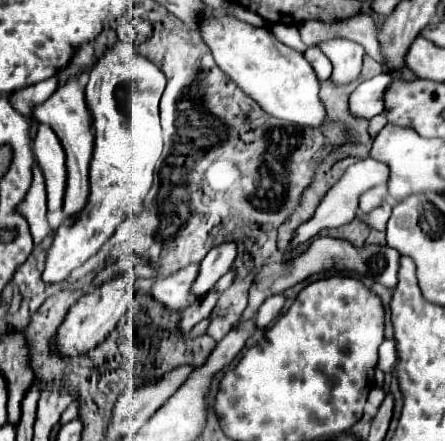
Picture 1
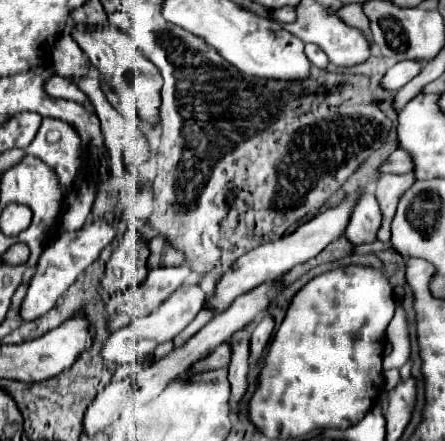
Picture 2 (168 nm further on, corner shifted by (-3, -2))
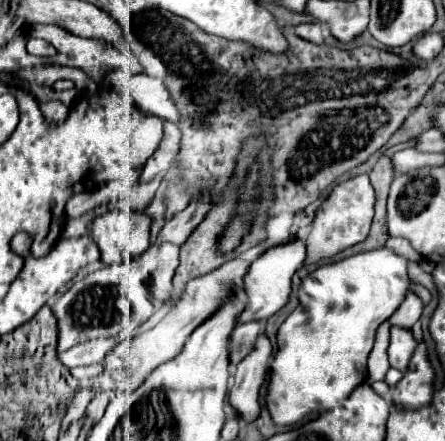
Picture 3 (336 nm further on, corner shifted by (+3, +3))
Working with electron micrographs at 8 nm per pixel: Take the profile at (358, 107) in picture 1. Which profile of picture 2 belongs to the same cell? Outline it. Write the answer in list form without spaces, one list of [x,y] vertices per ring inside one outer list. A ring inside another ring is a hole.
[[[403,60],[403,62],[397,62],[393,68],[387,70],[387,74],[381,80],[381,86],[391,90],[391,92],[397,92],[409,80],[413,80],[421,72],[421,68],[423,68],[423,60]]]

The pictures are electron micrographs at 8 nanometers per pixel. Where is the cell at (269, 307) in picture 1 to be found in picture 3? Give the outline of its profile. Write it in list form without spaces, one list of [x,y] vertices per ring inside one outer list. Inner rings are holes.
[[[261,335],[261,339],[257,339],[253,351],[237,365],[235,385],[229,389],[227,401],[241,415],[243,421],[253,421],[259,413],[257,397],[259,397],[259,389],[267,377],[271,353],[273,353],[273,347],[271,347],[267,335]]]

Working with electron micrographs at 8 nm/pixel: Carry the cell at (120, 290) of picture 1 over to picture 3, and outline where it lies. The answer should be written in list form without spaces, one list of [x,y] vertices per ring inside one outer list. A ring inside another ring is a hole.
[[[109,211],[91,223],[91,237],[101,249],[101,261],[105,265],[123,263],[127,259],[135,259],[141,255],[141,251],[145,251],[145,247],[149,247],[149,227],[151,219],[145,213],[127,215],[123,211]]]

